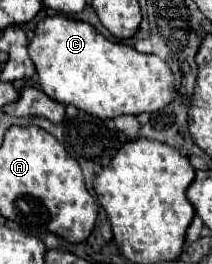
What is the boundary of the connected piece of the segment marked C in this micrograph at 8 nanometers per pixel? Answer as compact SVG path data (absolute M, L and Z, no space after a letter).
M49 16L37 22L35 36L29 42L29 56L35 64L35 72L39 78L39 88L51 96L55 102L73 104L75 108L95 114L99 118L115 118L121 114L141 114L141 112L157 112L167 106L175 98L175 78L167 62L153 54L139 54L133 46L113 42L99 34L91 24L79 22L67 16Z

